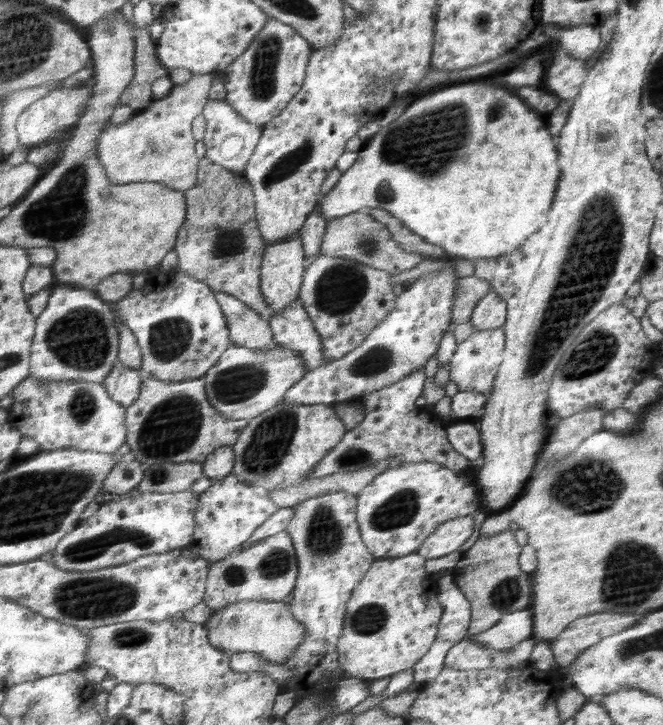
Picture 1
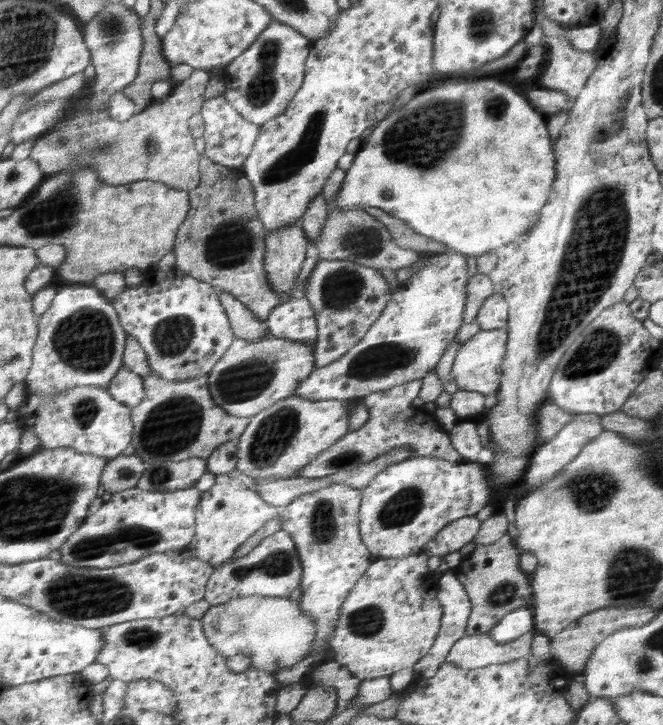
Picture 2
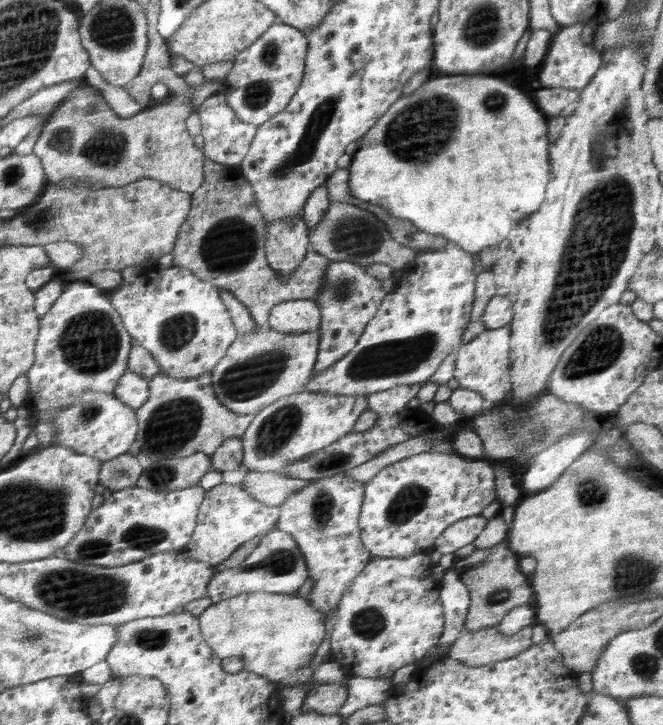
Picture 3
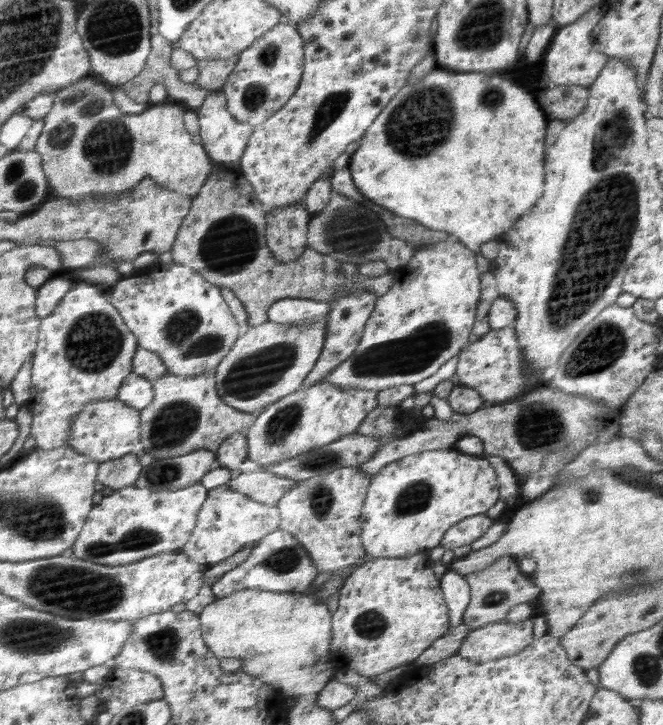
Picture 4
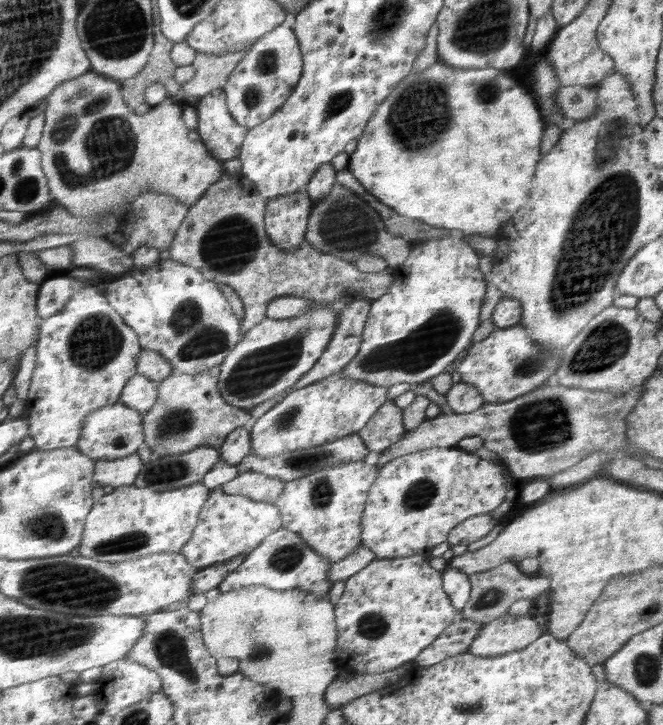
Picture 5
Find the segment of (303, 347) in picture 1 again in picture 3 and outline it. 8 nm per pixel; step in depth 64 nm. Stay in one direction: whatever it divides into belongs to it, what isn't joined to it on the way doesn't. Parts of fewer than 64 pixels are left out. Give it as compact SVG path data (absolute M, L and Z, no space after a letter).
M314 299L288 300L271 309L266 325L279 332L311 334L319 331L323 310Z

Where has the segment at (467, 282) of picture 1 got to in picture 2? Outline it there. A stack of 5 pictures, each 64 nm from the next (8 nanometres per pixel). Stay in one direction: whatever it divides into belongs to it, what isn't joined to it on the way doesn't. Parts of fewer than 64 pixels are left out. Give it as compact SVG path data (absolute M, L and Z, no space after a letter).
M477 273L470 277L467 286L467 301L464 311L464 323L474 322L486 301L496 294L494 282L488 273Z

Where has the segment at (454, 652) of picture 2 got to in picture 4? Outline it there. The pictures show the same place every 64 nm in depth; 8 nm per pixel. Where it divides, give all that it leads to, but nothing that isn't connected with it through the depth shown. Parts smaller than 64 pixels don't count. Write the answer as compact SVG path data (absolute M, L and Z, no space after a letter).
M533 618L520 623L508 623L502 619L477 628L456 652L476 662L486 662L503 656L515 655L534 642Z

